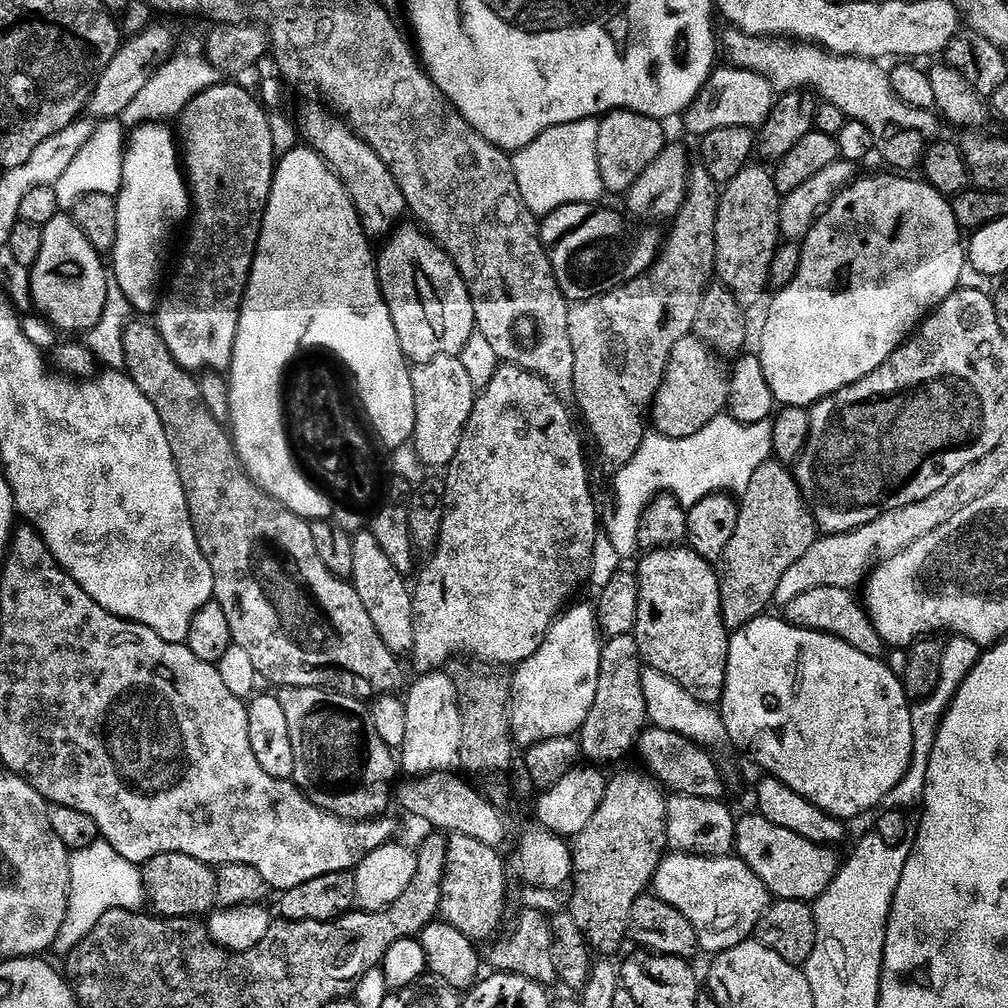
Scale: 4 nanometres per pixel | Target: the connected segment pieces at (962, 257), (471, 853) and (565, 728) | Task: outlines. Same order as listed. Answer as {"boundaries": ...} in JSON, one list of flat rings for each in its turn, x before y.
{"boundaries":[[[892,175,896,176,876,176,873,180,857,179,832,201,815,226,808,229,808,234,802,241,804,253,800,256,800,269,797,270,796,277,773,298,772,305,768,308,768,321,764,324,764,337,760,340,758,357,765,372,766,382,781,405,808,408,838,390,866,378,906,343,950,293,961,287,963,280,960,279,964,276,964,268,966,272,966,244,963,239,960,241,962,229,956,221,956,215,952,213,949,197,942,195,931,183,923,179,903,180,900,177,903,175]],[[453,835,448,843,448,870,444,875,444,893,440,910,443,923,454,926,462,934,466,934,473,942,481,942,500,924,504,916,504,899,508,896,508,876,504,873,504,860,496,853,497,849,486,842,478,842,478,838]],[[578,604,569,607,552,623,552,629,546,634,540,649,515,669,516,674,513,673,513,704,510,715,513,739,519,747,522,745,522,748,529,748,556,737,571,737,579,733,594,706,604,653,602,633,597,609,593,605,591,608,588,604]]]}

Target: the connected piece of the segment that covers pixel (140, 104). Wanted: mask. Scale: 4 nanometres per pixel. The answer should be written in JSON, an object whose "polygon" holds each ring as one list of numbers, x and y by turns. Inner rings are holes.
{"polygon":[[192,42,184,50,182,48,152,76,146,88,123,110,118,118,119,122,128,130,147,122,168,122,172,117,175,119,183,115,185,106,198,94,213,88,221,83,221,80,222,74,208,60,203,45]]}

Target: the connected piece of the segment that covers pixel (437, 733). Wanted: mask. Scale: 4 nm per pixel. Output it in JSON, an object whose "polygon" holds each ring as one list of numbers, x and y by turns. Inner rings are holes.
{"polygon":[[442,670,425,673,419,678,406,695,406,736,400,747,401,771,412,778,449,771,452,764,459,761,464,744,464,714,455,679]]}

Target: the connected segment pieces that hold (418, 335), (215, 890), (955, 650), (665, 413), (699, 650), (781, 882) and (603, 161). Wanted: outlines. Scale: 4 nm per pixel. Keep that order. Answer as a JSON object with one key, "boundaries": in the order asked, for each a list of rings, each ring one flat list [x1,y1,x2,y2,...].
{"boundaries":[[[397,227,385,243,389,244,378,252,378,275,384,299,392,310,404,355,416,364,443,356,459,357,477,331,476,311,468,286,452,257,427,231,404,227]],[[158,854,153,860,148,861,143,869,143,878,147,887,147,897,150,904,152,902,156,907,153,909,157,916,200,918,211,913,220,899,220,878,217,869,190,854]],[[953,635,952,640,943,645,942,668,939,686,935,694,924,701,919,701,912,708,912,729,915,732,915,754,912,765,898,787,890,792,883,800,881,807,885,811,910,810,911,807,921,805,924,801,925,786,928,784,929,758,932,754,933,744,936,741,936,732,940,727,945,712,955,700,960,683,967,675,967,666,976,664,982,655,982,646,968,636]],[[693,334,682,338,670,354,670,362,662,386,658,390,658,394,652,399,650,409,651,427,657,433,665,435,666,438,689,438,691,435,698,434,704,426,709,426,714,418,725,415,726,409,729,407,732,385,729,369,724,369,723,363,725,364,725,361,699,336]],[[675,546,649,551,638,569,639,600,635,637,640,642,640,655,651,667,677,680,688,693,704,704,719,705,724,699,728,669,730,630,724,625,721,577,713,561,699,556,690,546]],[[759,814,744,817,741,815,736,825,735,855,744,860,758,874,762,883,776,900,816,901,830,886,832,879,842,867,841,857,836,857,836,851,835,847,810,842,802,838,802,834,794,834,794,830,786,830]],[[617,110,607,113,600,120,598,132,598,170,602,174,605,193,626,194,638,182,642,170,662,154,666,143,665,125,659,120,643,116,637,112]]]}

